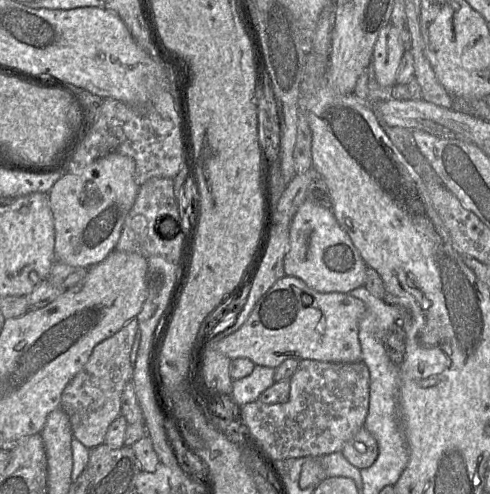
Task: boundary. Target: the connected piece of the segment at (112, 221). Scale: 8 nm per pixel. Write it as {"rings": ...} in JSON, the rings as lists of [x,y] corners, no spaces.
{"rings":[[[118,153],[101,157],[83,169],[63,172],[48,192],[54,219],[55,262],[90,268],[115,250],[140,187],[134,173],[134,160]]]}

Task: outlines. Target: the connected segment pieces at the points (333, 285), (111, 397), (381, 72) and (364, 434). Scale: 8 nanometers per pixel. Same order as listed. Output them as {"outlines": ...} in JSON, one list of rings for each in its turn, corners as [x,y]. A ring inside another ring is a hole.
{"outlines":[[[[306,199],[289,226],[289,249],[284,258],[284,272],[303,280],[321,293],[348,293],[365,285],[367,264],[338,224],[331,209],[313,204]]],[[[137,318],[126,323],[118,332],[97,344],[87,363],[65,387],[60,407],[68,415],[73,437],[89,450],[104,443],[110,424],[121,415],[121,395],[125,385],[132,380],[133,366],[130,353],[138,330]]],[[[391,23],[381,29],[374,44],[372,64],[377,83],[386,89],[395,85],[395,78],[405,48],[399,31]]],[[[365,426],[360,428],[341,450],[347,461],[358,469],[370,467],[377,459],[378,452],[377,441]]]]}

